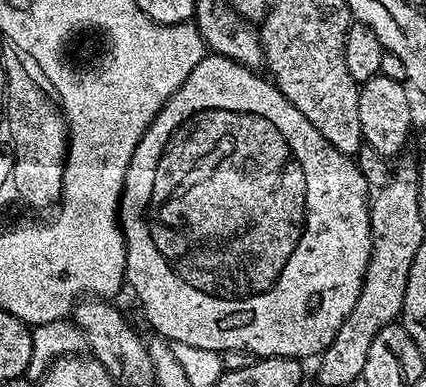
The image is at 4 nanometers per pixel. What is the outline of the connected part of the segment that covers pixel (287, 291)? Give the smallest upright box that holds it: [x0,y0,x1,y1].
[119,55,371,358]

